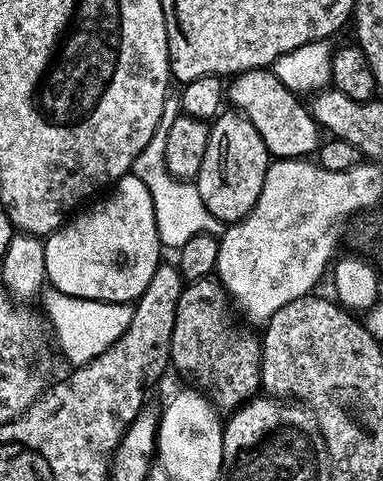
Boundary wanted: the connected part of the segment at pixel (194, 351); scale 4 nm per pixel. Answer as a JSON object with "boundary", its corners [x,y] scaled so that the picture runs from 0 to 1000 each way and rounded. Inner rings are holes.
{"boundary":[[[522,580],[480,590],[473,622],[462,622],[462,672],[452,672],[446,715],[444,757],[501,784],[507,798],[582,854],[621,852],[681,809],[679,703],[661,686],[624,678],[603,638],[598,611],[569,582]]]}

